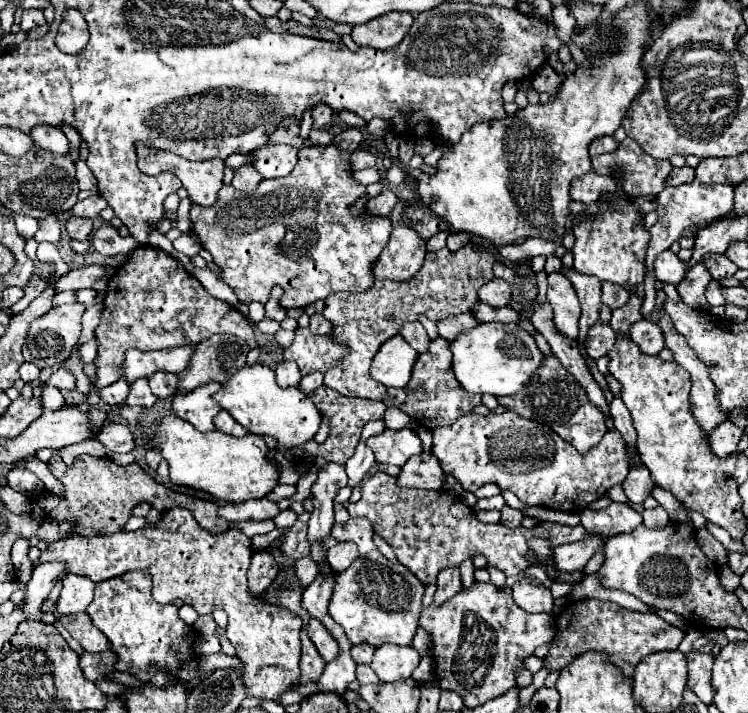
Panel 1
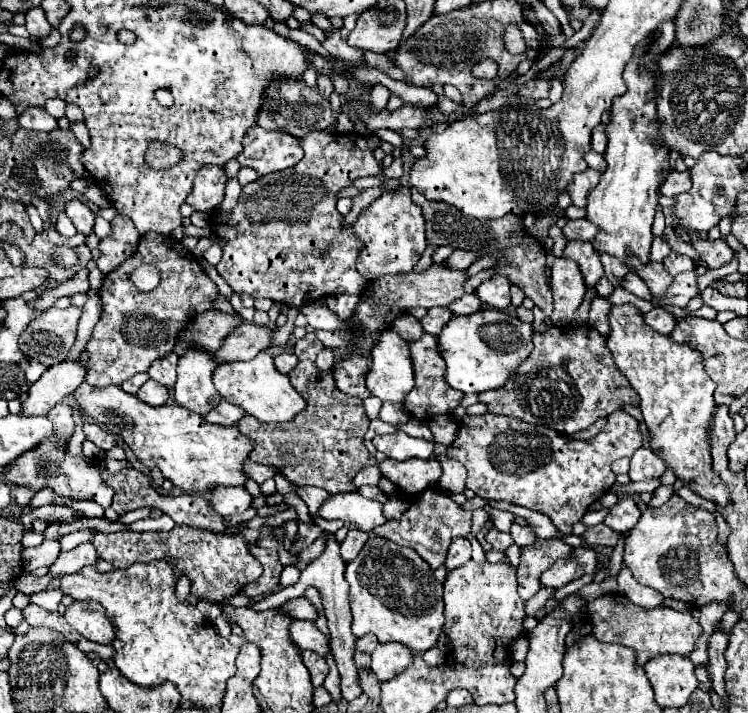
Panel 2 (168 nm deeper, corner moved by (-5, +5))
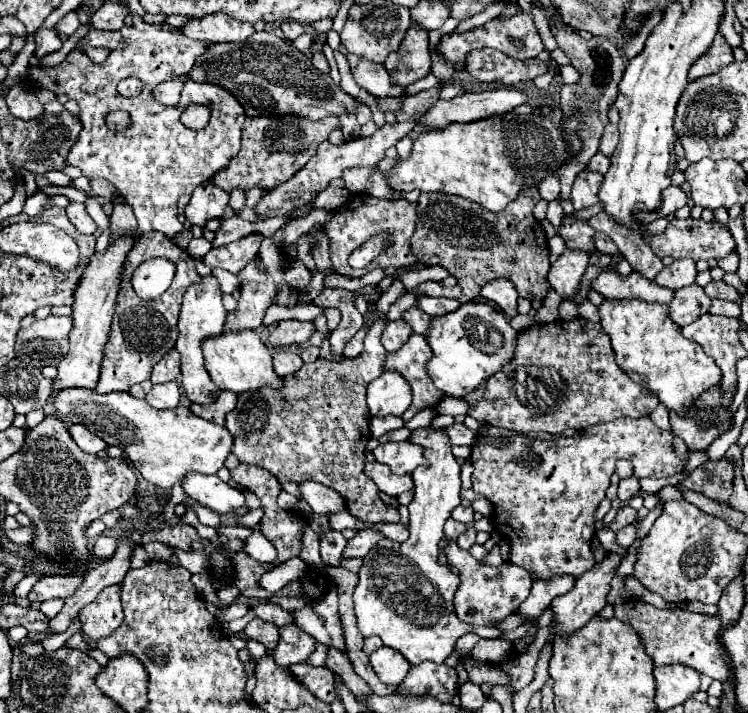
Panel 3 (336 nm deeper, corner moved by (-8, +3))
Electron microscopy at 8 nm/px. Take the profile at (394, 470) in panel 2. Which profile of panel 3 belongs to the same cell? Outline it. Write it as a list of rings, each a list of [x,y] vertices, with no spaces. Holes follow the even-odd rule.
[[[368,461],[364,467],[364,473],[378,485],[380,491],[398,497],[400,493],[412,493],[414,491],[414,481],[412,475],[394,475],[384,463],[376,463],[376,461]]]

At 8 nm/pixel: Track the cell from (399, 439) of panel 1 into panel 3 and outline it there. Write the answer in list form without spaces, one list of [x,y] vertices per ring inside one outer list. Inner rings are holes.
[[[382,443],[378,445],[374,451],[376,461],[386,463],[396,475],[404,475],[404,473],[412,473],[418,465],[424,463],[424,447],[416,445],[416,443]]]

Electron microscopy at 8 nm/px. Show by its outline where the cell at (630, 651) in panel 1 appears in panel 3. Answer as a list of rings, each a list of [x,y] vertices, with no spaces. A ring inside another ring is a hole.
[[[626,599],[624,603],[614,605],[614,617],[620,619],[622,623],[630,625],[638,633],[638,637],[640,637],[646,653],[652,657],[654,665],[682,663],[682,665],[696,669],[698,673],[718,679],[718,681],[732,679],[732,673],[728,667],[728,657],[724,655],[724,649],[720,647],[720,643],[716,639],[718,631],[720,631],[720,623],[716,617],[692,613],[686,609],[656,609],[638,599]]]

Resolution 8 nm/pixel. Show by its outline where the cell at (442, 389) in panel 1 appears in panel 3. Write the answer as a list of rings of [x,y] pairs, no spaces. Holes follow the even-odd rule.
[[[414,333],[404,347],[400,347],[394,353],[388,353],[386,357],[386,371],[398,371],[406,377],[406,381],[412,387],[412,405],[404,411],[404,419],[410,421],[418,411],[422,411],[426,405],[436,407],[444,393],[434,387],[432,377],[428,375],[428,361],[432,359],[430,345],[424,335]]]

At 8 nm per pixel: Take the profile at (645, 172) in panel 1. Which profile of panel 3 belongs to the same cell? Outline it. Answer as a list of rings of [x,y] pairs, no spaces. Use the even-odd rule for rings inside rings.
[[[596,153],[592,159],[590,159],[590,163],[588,163],[588,169],[590,171],[598,171],[598,173],[606,173],[608,171],[608,167],[610,167],[610,159],[604,155],[604,153]]]

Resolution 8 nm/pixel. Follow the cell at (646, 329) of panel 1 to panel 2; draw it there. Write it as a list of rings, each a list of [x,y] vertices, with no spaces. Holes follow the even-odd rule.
[[[655,307],[655,309],[651,309],[651,311],[645,315],[645,323],[647,323],[649,327],[653,327],[655,331],[663,333],[663,335],[669,335],[669,333],[675,329],[677,319],[675,319],[673,313],[669,313],[667,309]]]

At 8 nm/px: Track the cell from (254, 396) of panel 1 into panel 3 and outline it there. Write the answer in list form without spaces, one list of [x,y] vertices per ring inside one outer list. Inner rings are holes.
[[[254,331],[222,333],[216,339],[204,341],[202,351],[206,359],[206,369],[218,389],[228,389],[236,395],[242,395],[242,393],[260,391],[264,387],[274,389],[274,391],[280,391],[284,387],[284,379],[278,377],[272,369],[272,353],[266,349],[258,333]]]

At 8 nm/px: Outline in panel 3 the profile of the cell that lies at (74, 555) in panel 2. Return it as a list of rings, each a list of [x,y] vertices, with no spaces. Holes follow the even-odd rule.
[[[100,535],[100,537],[94,541],[92,555],[94,555],[96,559],[108,559],[108,557],[112,557],[114,551],[116,551],[116,539],[114,539],[114,537],[104,537],[104,535]]]

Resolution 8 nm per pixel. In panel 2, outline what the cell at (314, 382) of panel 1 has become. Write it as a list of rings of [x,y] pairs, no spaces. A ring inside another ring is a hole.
[[[325,347],[319,355],[317,355],[317,359],[315,359],[315,363],[317,363],[317,369],[321,369],[321,371],[329,371],[331,367],[333,367],[333,349],[329,349],[329,347]]]

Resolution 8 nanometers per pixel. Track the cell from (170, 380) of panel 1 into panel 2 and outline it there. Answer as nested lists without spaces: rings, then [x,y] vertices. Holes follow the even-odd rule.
[[[167,353],[165,357],[157,359],[151,369],[149,369],[149,377],[165,387],[173,387],[175,385],[175,367],[177,367],[177,355],[175,353]]]

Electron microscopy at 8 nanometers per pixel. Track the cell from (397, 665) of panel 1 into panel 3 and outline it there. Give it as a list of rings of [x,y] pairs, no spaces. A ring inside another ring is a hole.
[[[390,647],[376,649],[370,655],[370,665],[380,677],[380,681],[386,685],[400,685],[410,669],[410,663],[402,657],[402,653]]]

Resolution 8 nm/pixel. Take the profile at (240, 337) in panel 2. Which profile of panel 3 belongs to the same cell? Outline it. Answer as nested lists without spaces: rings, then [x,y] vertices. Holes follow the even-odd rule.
[[[280,321],[274,331],[270,331],[266,345],[268,347],[284,347],[284,345],[298,345],[308,341],[308,337],[314,333],[312,321]]]

